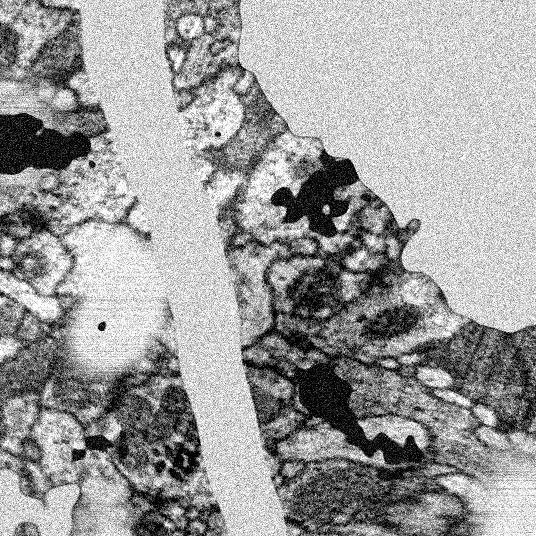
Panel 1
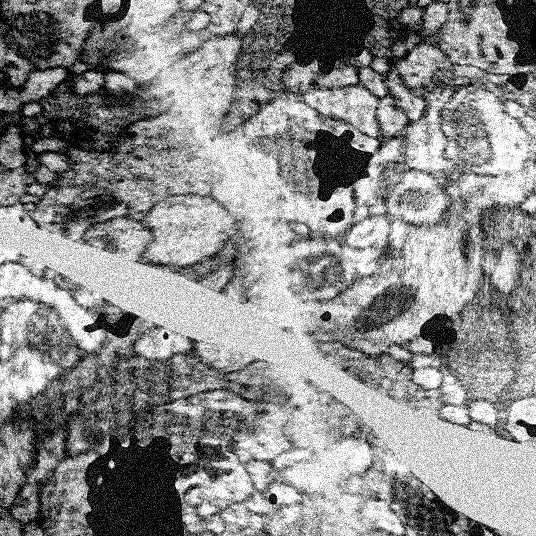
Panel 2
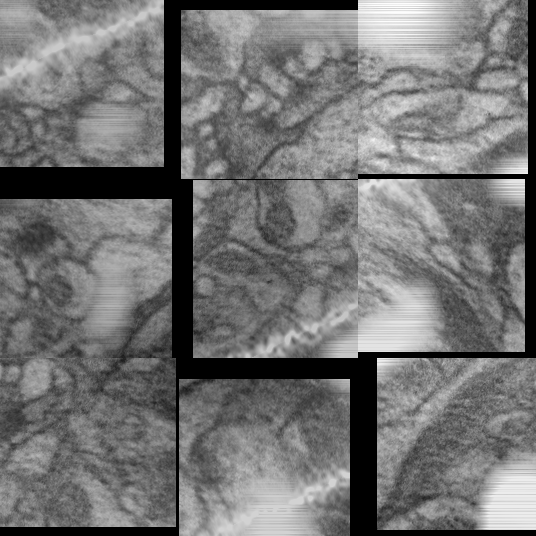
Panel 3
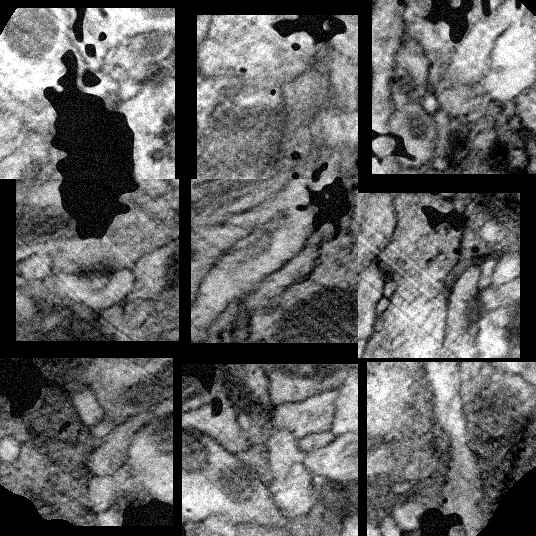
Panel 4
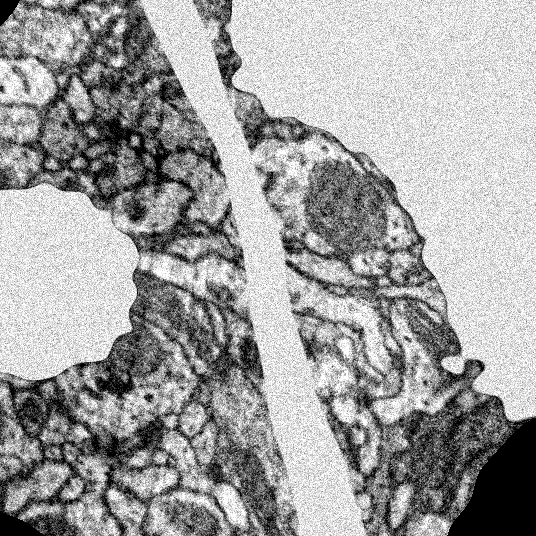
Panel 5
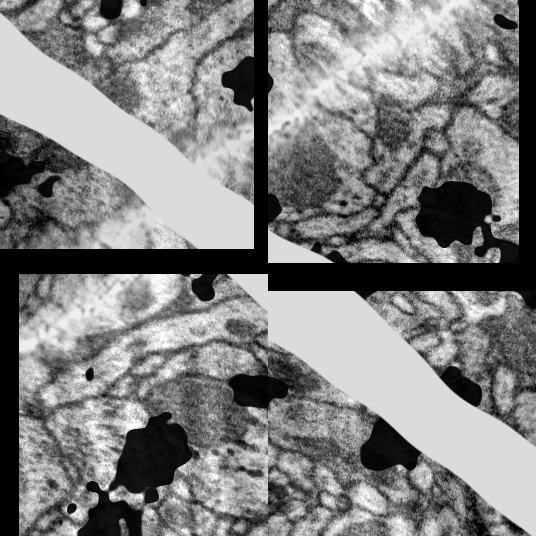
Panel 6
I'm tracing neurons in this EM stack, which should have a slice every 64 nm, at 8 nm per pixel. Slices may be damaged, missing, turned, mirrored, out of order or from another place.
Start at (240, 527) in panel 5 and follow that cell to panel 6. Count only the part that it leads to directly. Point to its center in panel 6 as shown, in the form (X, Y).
(364, 495)

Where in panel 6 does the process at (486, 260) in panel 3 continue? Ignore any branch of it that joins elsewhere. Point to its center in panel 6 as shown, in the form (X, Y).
(505, 384)

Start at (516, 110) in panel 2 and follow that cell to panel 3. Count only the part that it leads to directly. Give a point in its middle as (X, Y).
(133, 498)

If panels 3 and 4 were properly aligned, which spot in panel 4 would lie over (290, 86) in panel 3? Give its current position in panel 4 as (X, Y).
(484, 304)

